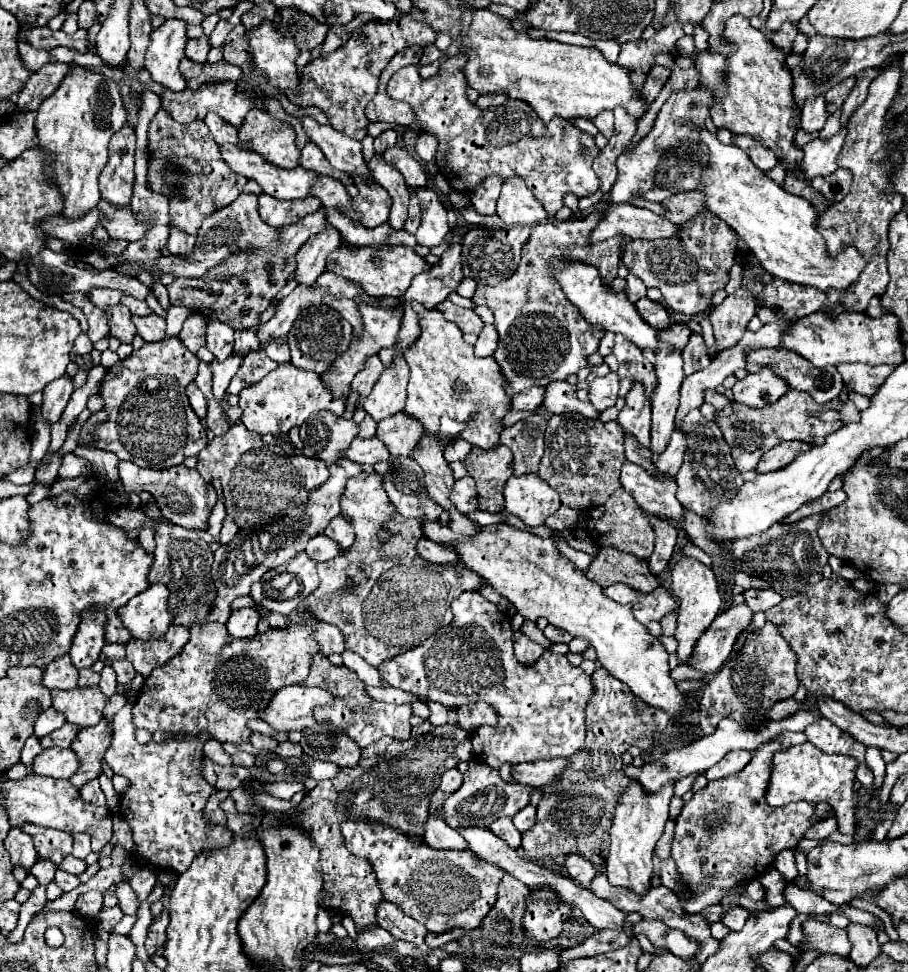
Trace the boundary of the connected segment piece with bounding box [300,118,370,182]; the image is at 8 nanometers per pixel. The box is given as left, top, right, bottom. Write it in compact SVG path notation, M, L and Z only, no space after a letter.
M300 118L300 120L304 124L308 138L324 152L324 156L336 170L360 176L366 182L370 180L370 172L362 156L362 144L358 140L338 134L332 126L320 126L312 118Z

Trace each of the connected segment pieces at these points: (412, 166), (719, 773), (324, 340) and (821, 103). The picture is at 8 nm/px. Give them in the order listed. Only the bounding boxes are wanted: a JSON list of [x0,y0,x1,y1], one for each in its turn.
[[384,145,429,187],[706,750,752,780],[288,306,352,372],[800,96,828,134]]

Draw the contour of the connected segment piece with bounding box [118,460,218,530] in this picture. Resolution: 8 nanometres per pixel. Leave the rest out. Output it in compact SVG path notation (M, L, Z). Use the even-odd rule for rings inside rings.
M118 462L120 470L120 480L126 488L126 492L150 492L160 510L162 516L178 526L184 528L196 528L196 530L206 530L208 528L208 516L216 504L216 490L206 484L206 480L198 474L198 470L188 470L186 466L172 466L166 470L150 470L150 468L140 468L132 462Z

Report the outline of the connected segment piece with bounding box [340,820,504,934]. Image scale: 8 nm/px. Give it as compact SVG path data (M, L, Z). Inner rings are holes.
M344 820L340 824L346 848L358 856L358 858L366 858L378 878L378 886L382 890L382 896L388 902L394 902L406 916L418 920L428 932L448 932L454 928L462 928L462 930L474 930L480 926L480 922L484 920L484 916L490 912L492 904L496 902L496 894L498 894L498 882L504 874L504 870L500 870L498 866L492 866L484 860L480 860L476 854L472 854L470 850L432 850L428 844L408 838L402 830L390 828L390 826L382 826L376 822L364 822L364 820Z

